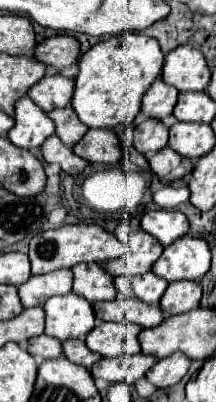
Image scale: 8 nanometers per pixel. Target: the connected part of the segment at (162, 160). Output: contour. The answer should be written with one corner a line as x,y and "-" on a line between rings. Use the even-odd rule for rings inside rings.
171,147
161,149
149,159
151,171
161,179
161,183
173,183
177,179
183,179
193,171
193,161
187,157
181,157

